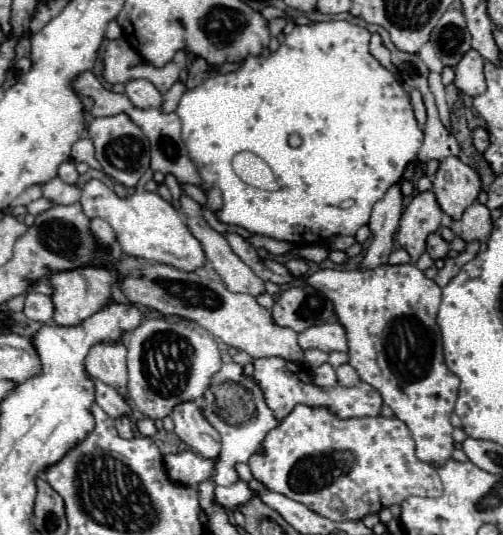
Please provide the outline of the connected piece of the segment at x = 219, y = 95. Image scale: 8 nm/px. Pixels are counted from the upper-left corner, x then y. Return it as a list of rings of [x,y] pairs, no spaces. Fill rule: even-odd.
[[[329,20],[329,22],[319,22],[319,24],[313,24],[313,26],[295,26],[293,32],[285,36],[281,46],[275,52],[271,52],[269,56],[261,56],[261,54],[259,56],[247,56],[243,66],[237,72],[207,76],[199,86],[195,86],[193,90],[187,90],[181,96],[181,102],[175,110],[177,116],[181,118],[181,124],[183,124],[181,138],[185,140],[189,158],[193,160],[193,164],[197,164],[197,172],[201,176],[201,186],[199,188],[203,192],[209,192],[209,188],[219,188],[221,190],[223,206],[215,212],[219,222],[235,224],[235,226],[245,228],[251,234],[261,234],[261,236],[275,238],[275,240],[285,240],[285,242],[291,242],[291,244],[293,244],[293,240],[311,242],[311,240],[331,238],[331,236],[339,236],[339,234],[355,234],[363,224],[369,222],[369,214],[371,214],[373,204],[383,198],[385,188],[389,188],[389,186],[393,186],[395,182],[401,180],[405,166],[417,158],[417,150],[423,142],[423,130],[419,128],[419,124],[413,116],[413,108],[411,108],[407,92],[397,82],[395,74],[391,70],[387,70],[385,66],[381,66],[371,56],[369,38],[371,38],[371,34],[369,34],[367,28],[351,24],[347,20]],[[291,134],[301,136],[301,146],[297,146],[297,148],[289,146],[289,136]],[[241,150],[255,152],[257,156],[261,156],[269,164],[269,168],[273,170],[273,174],[279,182],[279,190],[275,190],[275,192],[257,190],[257,188],[251,188],[251,186],[247,186],[245,182],[241,182],[237,178],[237,174],[231,168],[231,158]],[[297,226],[307,226],[307,228],[303,228],[301,234],[299,234]]]

